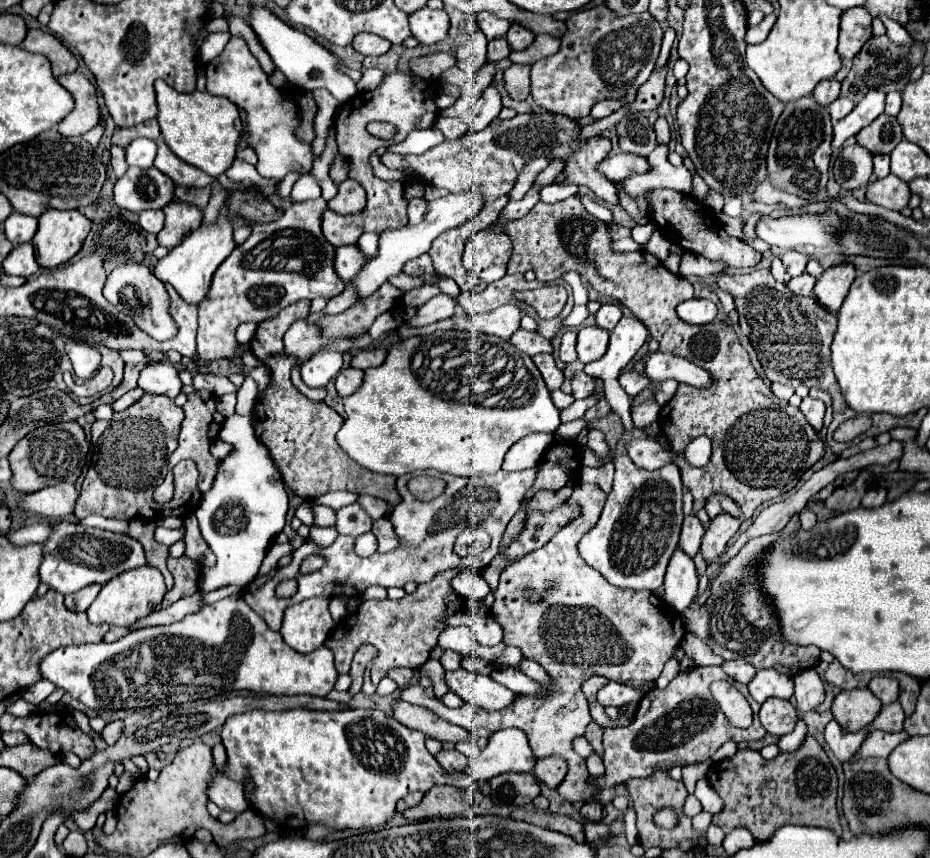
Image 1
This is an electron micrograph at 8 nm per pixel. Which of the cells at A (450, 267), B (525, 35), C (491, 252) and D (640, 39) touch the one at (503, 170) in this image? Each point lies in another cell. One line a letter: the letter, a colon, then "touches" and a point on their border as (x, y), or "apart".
A: touches (497, 198)
B: apart
C: apart
D: touches (559, 114)

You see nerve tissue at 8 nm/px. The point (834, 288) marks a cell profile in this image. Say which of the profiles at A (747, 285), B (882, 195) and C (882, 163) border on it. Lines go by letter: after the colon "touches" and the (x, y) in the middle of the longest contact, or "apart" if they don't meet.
A: touches (822, 305)
B: apart
C: apart

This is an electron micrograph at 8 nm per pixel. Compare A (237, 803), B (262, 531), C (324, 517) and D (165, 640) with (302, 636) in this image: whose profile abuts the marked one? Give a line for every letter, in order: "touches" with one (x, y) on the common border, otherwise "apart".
A: apart
B: apart
C: apart
D: touches (294, 649)

